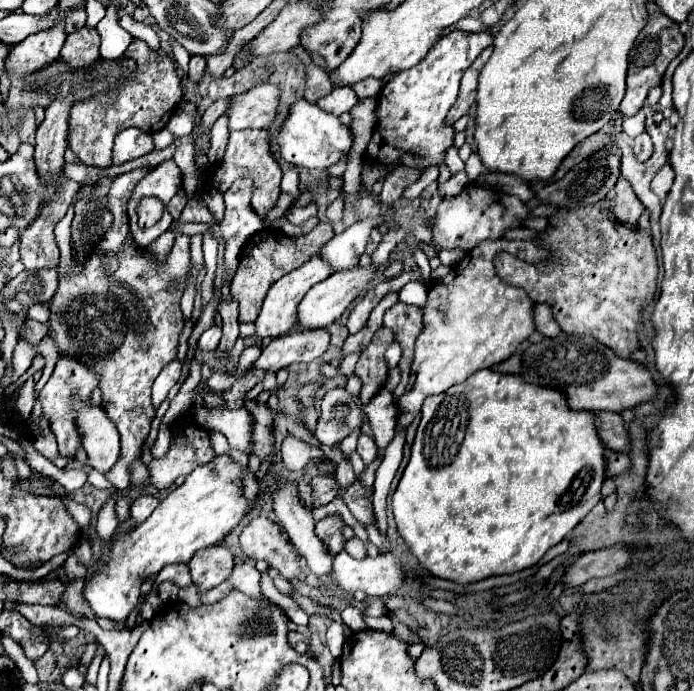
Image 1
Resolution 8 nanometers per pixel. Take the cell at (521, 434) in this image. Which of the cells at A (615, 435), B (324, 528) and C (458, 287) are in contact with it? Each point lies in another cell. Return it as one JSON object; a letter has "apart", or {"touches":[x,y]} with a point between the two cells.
{"A":{"touches":[596,432]},"B":"apart","C":{"touches":[452,385]}}

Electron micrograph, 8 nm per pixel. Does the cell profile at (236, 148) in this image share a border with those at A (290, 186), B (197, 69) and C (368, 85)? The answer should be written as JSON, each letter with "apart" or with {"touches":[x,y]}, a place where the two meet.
{"A":{"touches":[281,182]},"B":"apart","C":"apart"}

